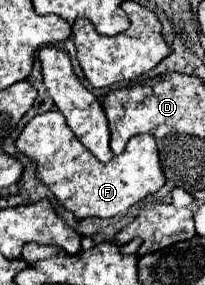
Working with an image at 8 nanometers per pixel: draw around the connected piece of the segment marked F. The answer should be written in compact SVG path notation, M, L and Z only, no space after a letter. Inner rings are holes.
M59 111L35 115L19 135L17 149L37 163L39 179L77 219L121 215L165 185L153 135L135 135L129 139L121 155L113 157L109 163L101 163L71 133L71 129L65 125L65 117L61 117Z

